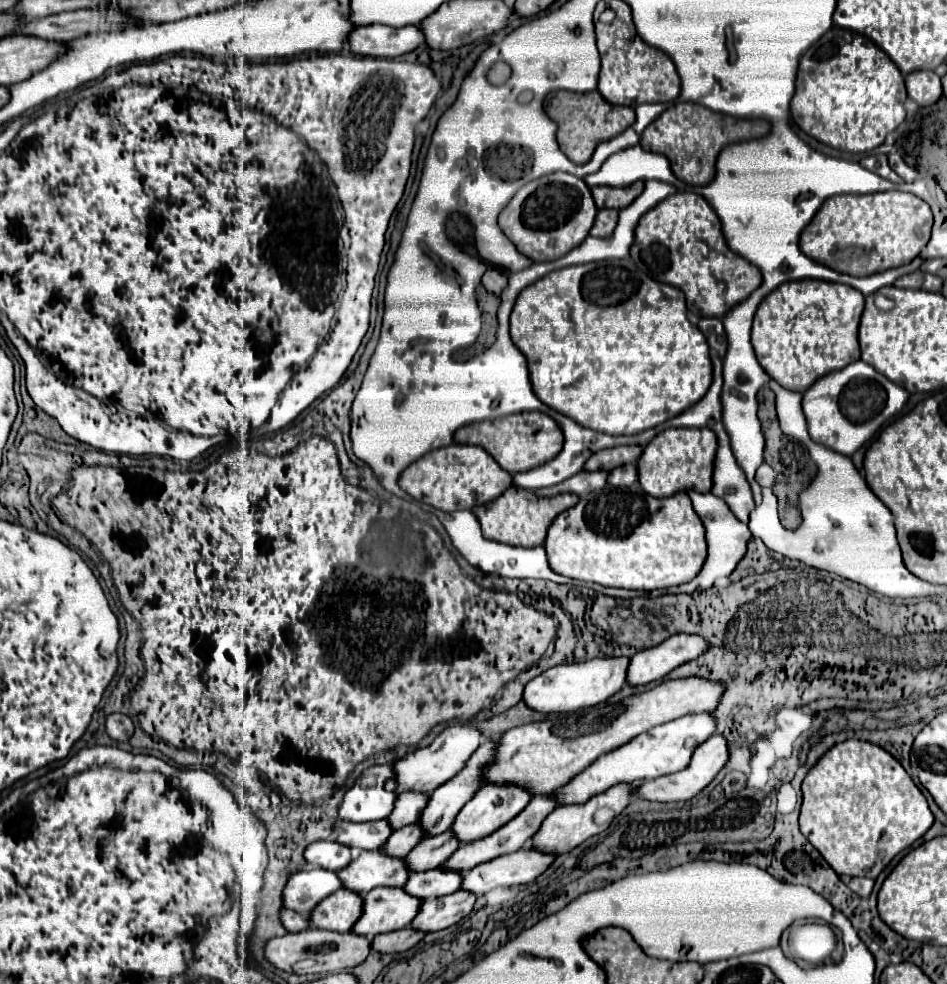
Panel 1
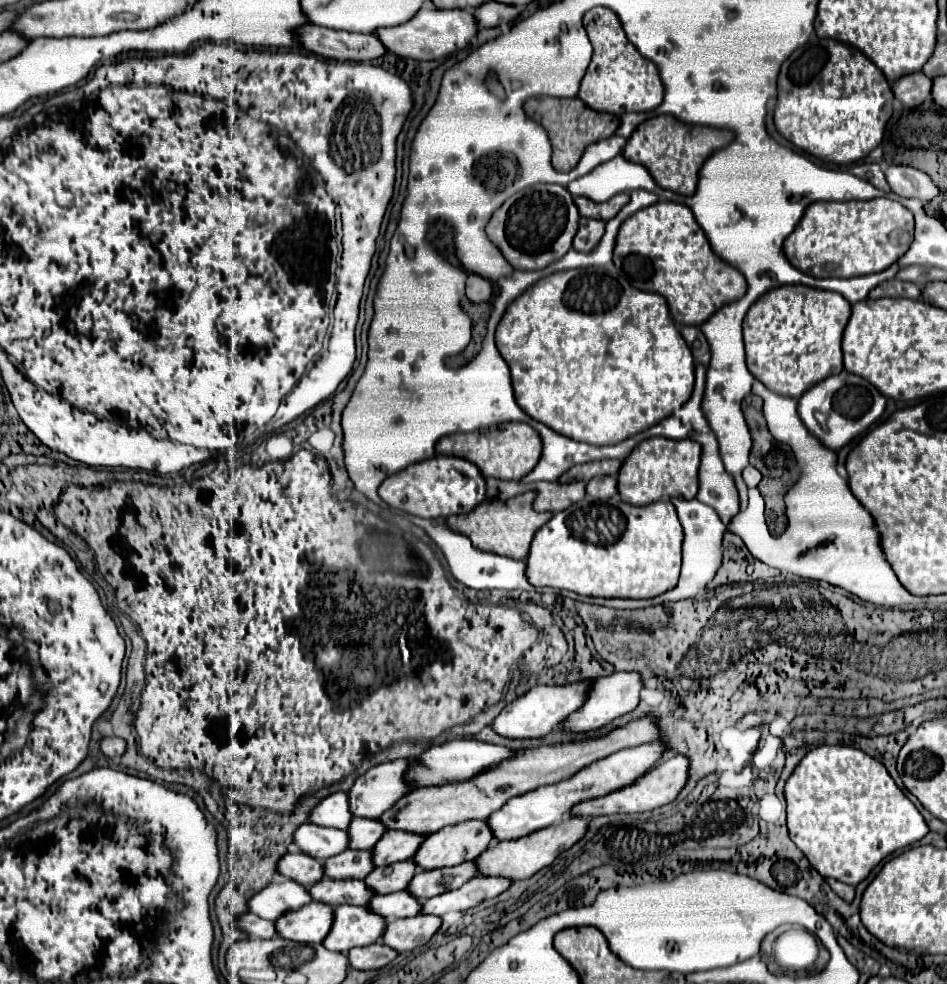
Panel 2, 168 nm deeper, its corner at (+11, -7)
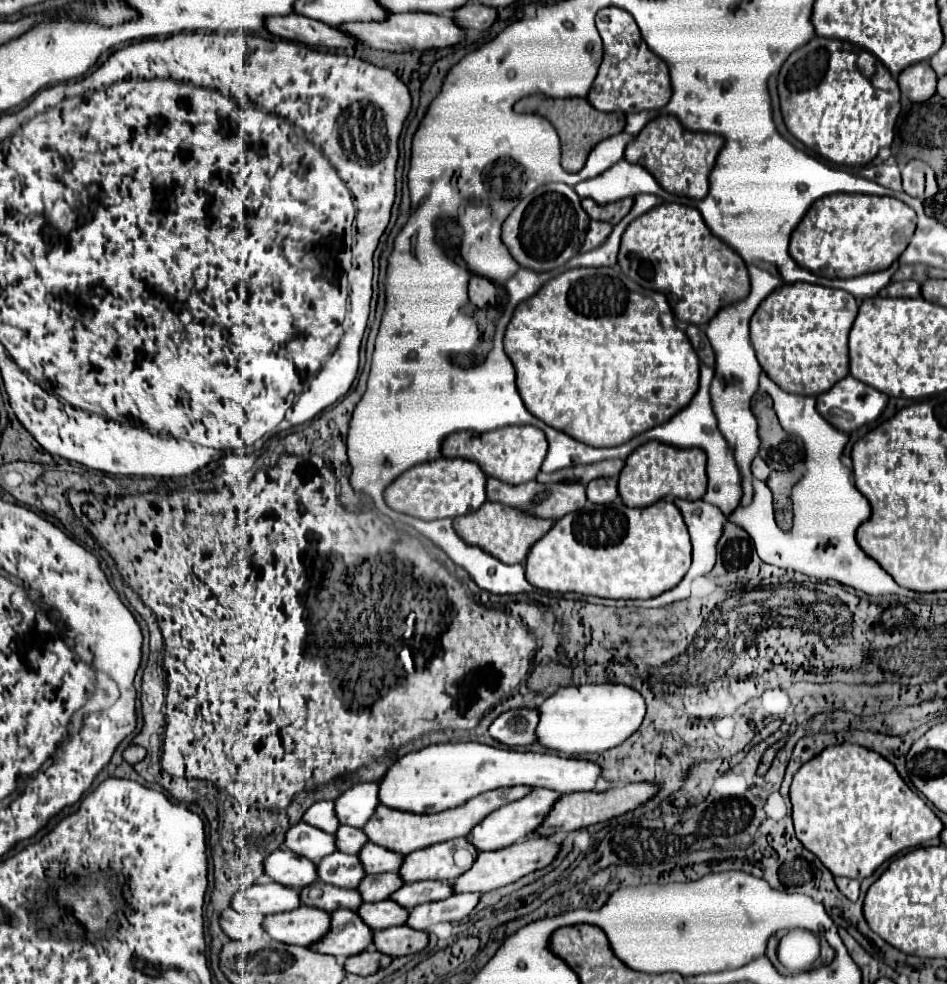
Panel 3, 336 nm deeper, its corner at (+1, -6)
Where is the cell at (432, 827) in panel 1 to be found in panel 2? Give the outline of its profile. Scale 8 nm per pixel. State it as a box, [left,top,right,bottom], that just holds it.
[374,832,426,864]

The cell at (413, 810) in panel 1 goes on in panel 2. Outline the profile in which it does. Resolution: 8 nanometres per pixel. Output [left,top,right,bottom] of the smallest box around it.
[348,818,388,850]

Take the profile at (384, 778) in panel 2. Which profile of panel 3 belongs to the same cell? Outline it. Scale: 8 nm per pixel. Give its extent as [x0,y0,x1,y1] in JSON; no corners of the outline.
[334,783,378,827]

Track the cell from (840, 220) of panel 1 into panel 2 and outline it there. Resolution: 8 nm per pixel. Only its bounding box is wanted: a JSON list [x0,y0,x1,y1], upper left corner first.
[784,198,914,278]

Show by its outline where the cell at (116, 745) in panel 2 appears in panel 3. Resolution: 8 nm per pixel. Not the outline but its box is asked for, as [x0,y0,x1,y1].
[124,745,146,765]

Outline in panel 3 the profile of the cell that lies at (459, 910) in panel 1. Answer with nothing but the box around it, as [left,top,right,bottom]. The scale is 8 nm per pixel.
[374,925,428,957]

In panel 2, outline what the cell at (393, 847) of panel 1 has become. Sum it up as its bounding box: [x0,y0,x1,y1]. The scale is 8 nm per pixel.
[324,850,376,880]

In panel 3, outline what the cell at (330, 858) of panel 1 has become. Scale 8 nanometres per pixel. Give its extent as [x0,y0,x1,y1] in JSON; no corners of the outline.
[262,849,316,889]

